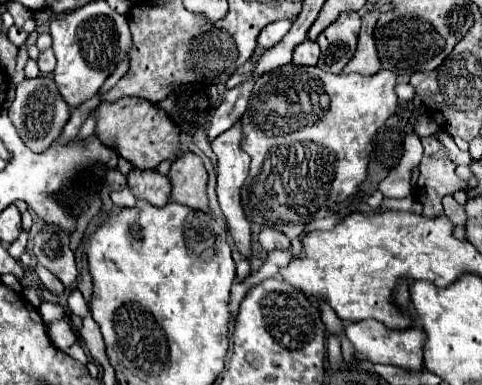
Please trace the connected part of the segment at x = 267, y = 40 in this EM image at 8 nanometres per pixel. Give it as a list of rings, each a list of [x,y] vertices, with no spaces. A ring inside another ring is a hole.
[[[274,21],[274,23],[266,25],[262,29],[262,33],[258,35],[258,45],[262,49],[272,49],[274,45],[278,45],[284,39],[284,35],[290,31],[290,27],[292,27],[292,21]]]

